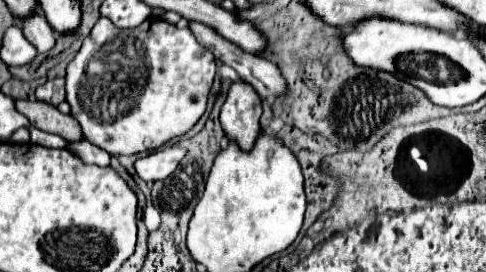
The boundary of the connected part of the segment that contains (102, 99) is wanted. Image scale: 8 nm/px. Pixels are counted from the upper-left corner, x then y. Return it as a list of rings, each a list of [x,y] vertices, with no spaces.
[[[102,17],[66,69],[66,101],[70,105],[70,115],[80,123],[84,139],[106,149],[110,155],[134,155],[156,149],[192,129],[206,109],[206,97],[216,75],[214,55],[196,41],[190,29],[178,29],[170,23],[168,29],[164,27],[166,23],[154,17],[134,29],[118,29],[108,17]]]

